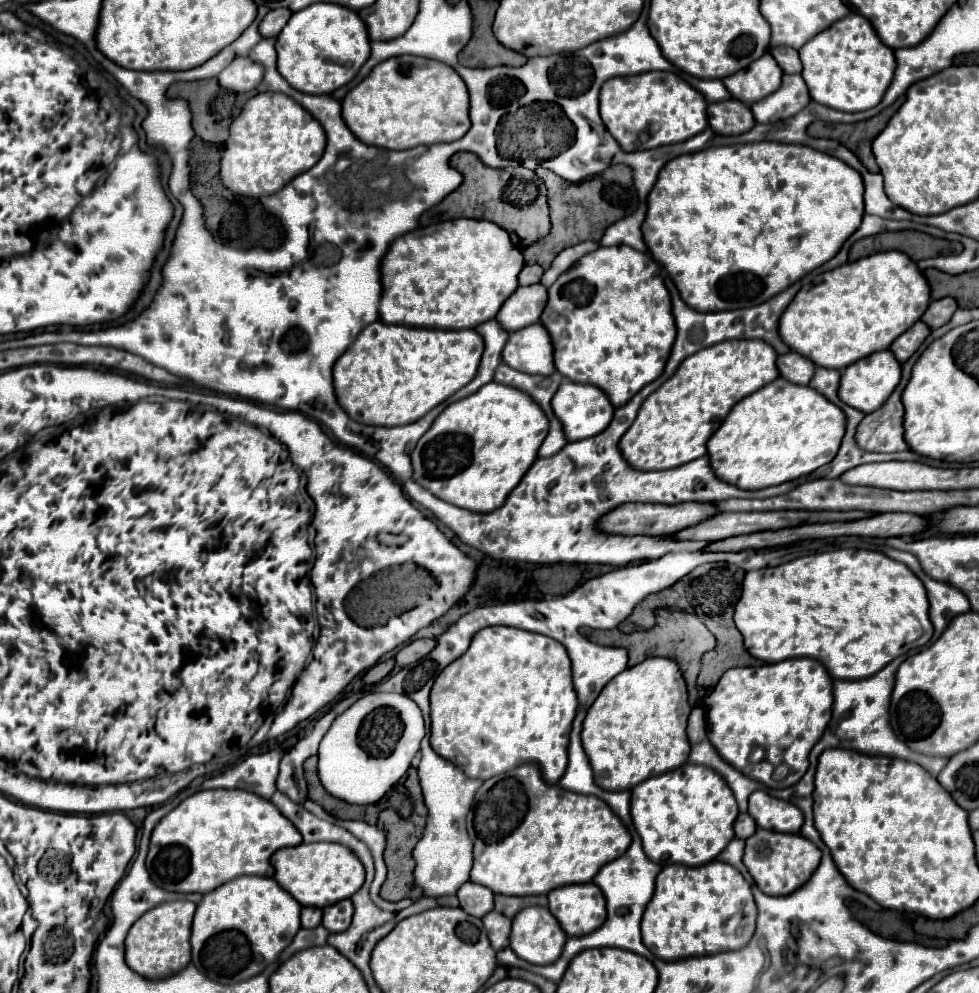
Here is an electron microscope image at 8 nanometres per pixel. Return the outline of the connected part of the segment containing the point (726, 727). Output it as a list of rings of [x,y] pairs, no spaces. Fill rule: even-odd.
[[[790,658],[776,664],[732,668],[728,670],[712,694],[704,700],[708,718],[708,740],[718,754],[748,778],[770,788],[788,788],[796,784],[808,770],[808,754],[822,738],[832,718],[832,676],[812,658]]]

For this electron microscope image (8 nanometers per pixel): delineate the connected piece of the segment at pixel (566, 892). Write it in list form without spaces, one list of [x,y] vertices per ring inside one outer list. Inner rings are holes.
[[[586,882],[586,884],[568,884],[568,886],[560,886],[558,890],[552,890],[548,894],[548,908],[554,914],[554,918],[560,922],[562,930],[568,936],[582,936],[582,934],[590,934],[592,930],[600,928],[606,920],[606,898],[602,894],[602,890],[594,884],[594,882]]]

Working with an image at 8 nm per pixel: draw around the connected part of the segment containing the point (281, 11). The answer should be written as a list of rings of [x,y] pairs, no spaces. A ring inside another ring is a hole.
[[[276,8],[276,10],[270,10],[264,20],[260,22],[260,34],[264,38],[270,38],[270,36],[278,36],[282,32],[282,28],[286,26],[288,18],[292,16],[292,12],[288,8]]]

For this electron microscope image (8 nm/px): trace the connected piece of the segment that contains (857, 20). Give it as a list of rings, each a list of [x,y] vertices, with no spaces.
[[[848,14],[816,34],[800,48],[800,60],[810,98],[842,112],[864,112],[874,108],[882,100],[896,68],[894,50],[882,44],[872,24],[860,14]]]

